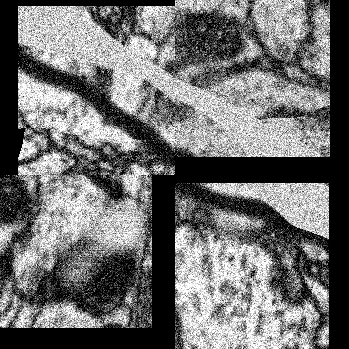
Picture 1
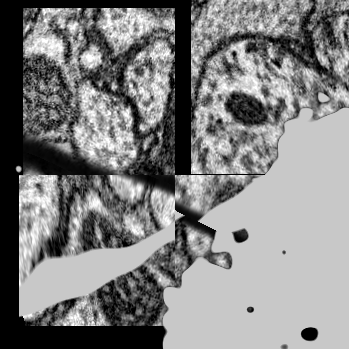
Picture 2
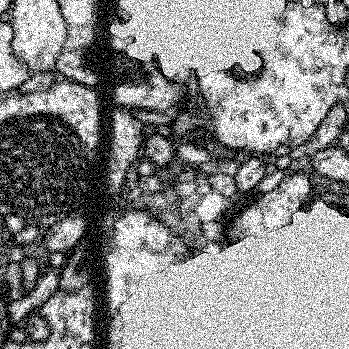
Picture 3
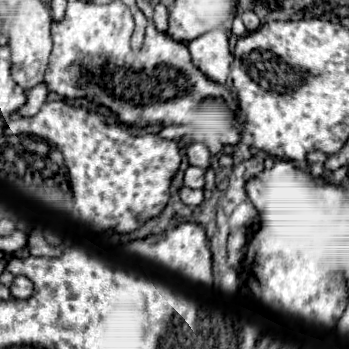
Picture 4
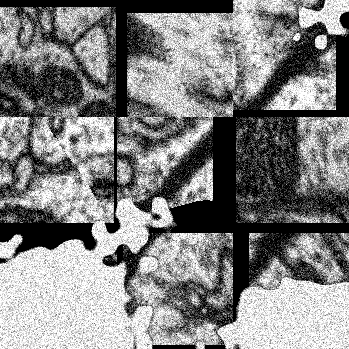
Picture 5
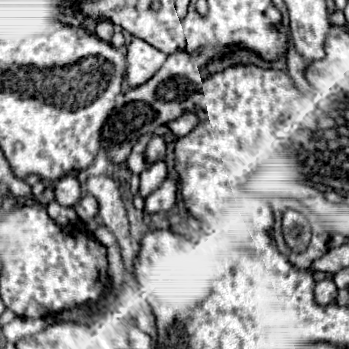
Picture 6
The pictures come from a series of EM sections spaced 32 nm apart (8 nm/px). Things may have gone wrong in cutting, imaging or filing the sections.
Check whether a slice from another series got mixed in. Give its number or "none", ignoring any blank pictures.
2

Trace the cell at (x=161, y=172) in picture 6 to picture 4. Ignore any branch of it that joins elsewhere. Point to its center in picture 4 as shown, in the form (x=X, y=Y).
(x=194, y=176)

